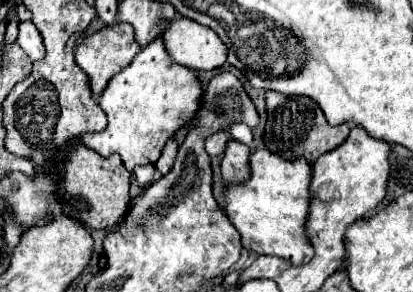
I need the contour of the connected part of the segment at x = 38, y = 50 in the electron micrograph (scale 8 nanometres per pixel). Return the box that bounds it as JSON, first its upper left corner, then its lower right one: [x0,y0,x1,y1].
[18,22,46,62]

